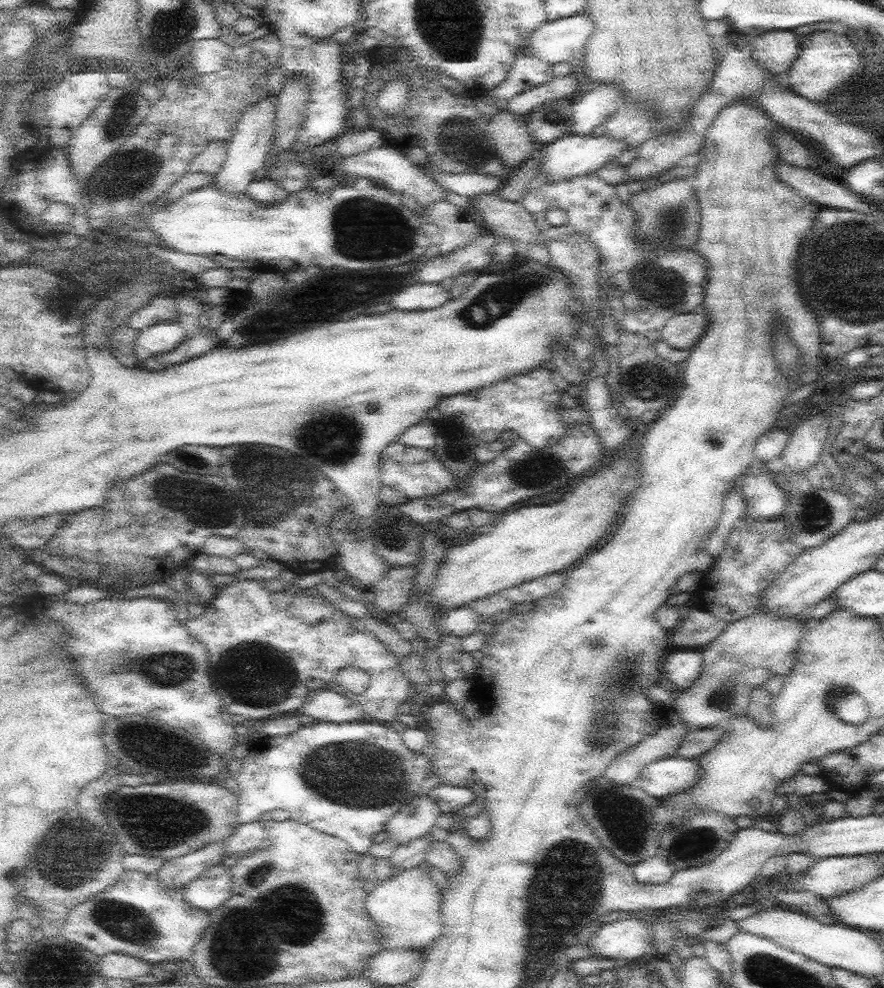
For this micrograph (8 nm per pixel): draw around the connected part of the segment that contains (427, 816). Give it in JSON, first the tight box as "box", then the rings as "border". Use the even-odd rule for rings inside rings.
{"box":[386,793,441,846],"border":[[[419,793],[388,821],[386,832],[398,841],[399,846],[406,844],[428,834],[441,813],[438,801],[433,801],[427,793]]]}

